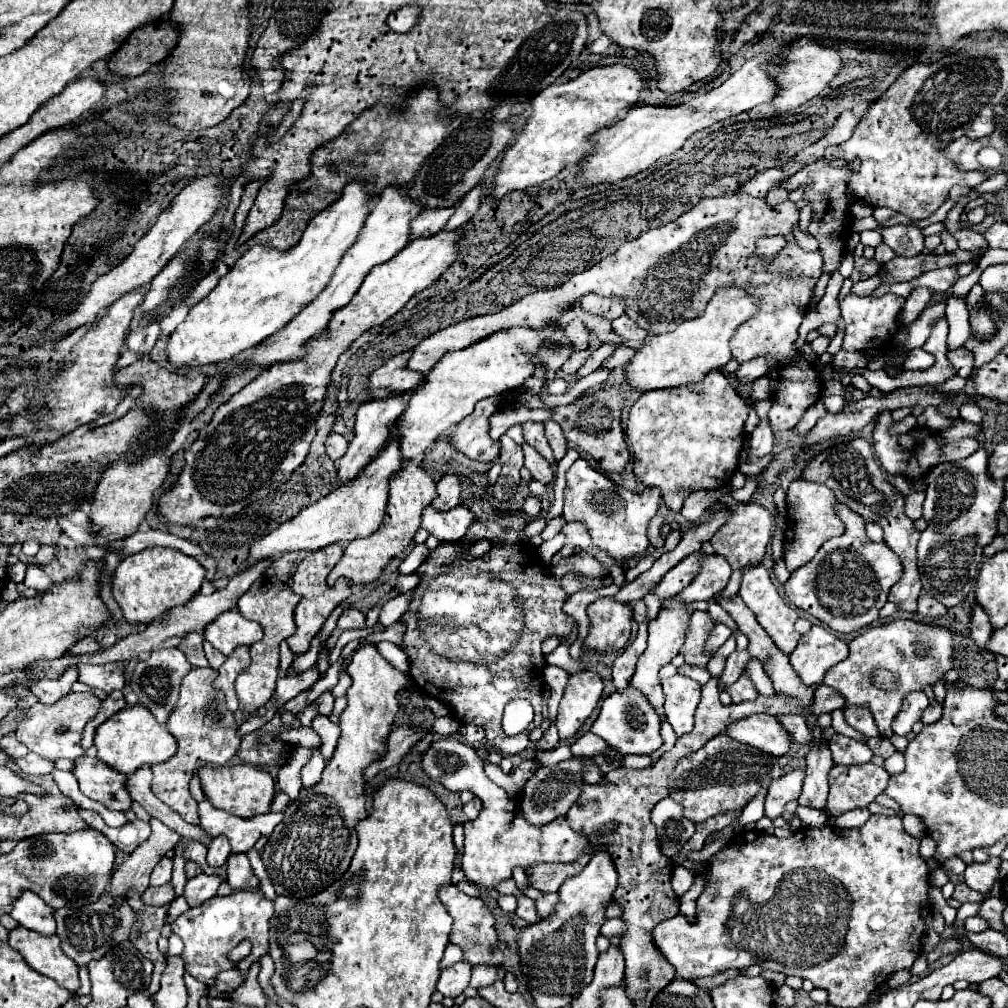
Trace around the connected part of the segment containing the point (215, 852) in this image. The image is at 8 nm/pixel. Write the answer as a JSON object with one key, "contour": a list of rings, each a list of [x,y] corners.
{"contour":[[[216,836],[212,838],[212,842],[208,844],[208,856],[206,856],[206,862],[210,866],[224,866],[228,856],[230,856],[230,844],[224,836]]]}

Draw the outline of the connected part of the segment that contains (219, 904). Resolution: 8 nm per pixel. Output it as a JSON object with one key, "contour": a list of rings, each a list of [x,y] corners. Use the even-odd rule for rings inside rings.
{"contour":[[[238,890],[230,896],[214,896],[198,908],[190,908],[178,916],[172,924],[172,932],[184,940],[182,958],[186,962],[186,972],[204,984],[212,984],[216,972],[238,966],[240,972],[248,972],[250,964],[268,952],[268,922],[274,914],[274,902],[264,898],[258,890]],[[242,940],[252,944],[252,952],[240,960],[232,962],[228,958],[230,950],[236,948]]]}

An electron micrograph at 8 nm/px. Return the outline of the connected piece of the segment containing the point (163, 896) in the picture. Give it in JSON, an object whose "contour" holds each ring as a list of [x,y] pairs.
{"contour":[[[168,882],[168,884],[162,884],[162,886],[158,886],[158,888],[146,888],[142,896],[144,896],[144,902],[146,902],[146,904],[168,906],[168,904],[176,898],[176,892],[174,892],[172,882]]]}

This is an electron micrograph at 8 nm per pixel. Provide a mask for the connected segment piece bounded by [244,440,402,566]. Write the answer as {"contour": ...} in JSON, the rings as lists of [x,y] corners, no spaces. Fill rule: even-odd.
{"contour":[[[394,440],[354,480],[348,480],[348,484],[340,484],[326,498],[320,498],[312,506],[298,512],[292,520],[282,522],[274,532],[270,532],[264,538],[260,538],[258,542],[254,542],[250,546],[250,556],[246,558],[244,566],[252,566],[260,560],[276,558],[276,556],[282,556],[282,554],[294,552],[294,550],[312,552],[312,550],[324,548],[332,542],[352,542],[356,538],[370,536],[386,514],[388,480],[400,468],[402,468],[402,456],[398,450],[398,442]]]}

